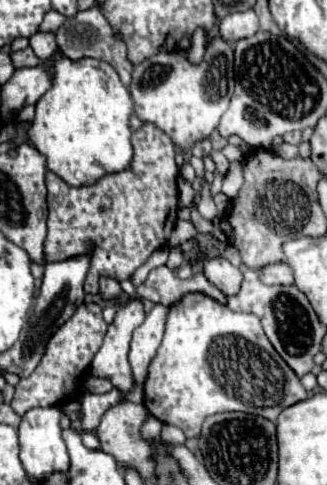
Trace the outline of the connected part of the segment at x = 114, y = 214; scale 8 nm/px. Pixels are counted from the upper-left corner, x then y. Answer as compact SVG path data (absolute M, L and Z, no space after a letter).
M143 124L133 134L133 166L123 170L121 174L109 174L109 178L101 178L93 186L73 188L63 182L57 174L47 172L47 242L45 242L45 260L47 262L63 262L75 256L89 254L91 266L87 278L101 276L103 266L141 266L149 260L149 256L167 246L169 236L177 222L177 208L179 208L179 192L177 192L177 166L175 166L175 148L171 138L159 130L155 124Z

